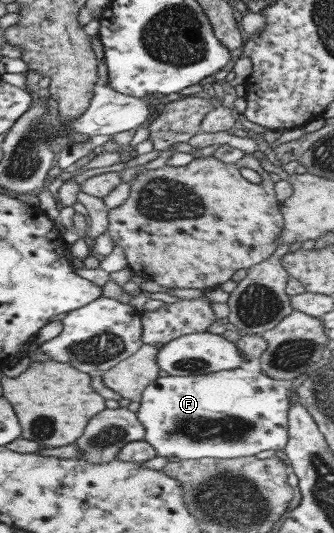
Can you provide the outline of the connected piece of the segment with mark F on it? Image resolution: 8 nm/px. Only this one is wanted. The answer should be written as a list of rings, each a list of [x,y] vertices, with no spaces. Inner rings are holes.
[[[236,368],[200,375],[157,377],[142,390],[139,403],[136,417],[144,427],[143,441],[152,447],[156,456],[179,460],[242,458],[255,456],[259,451],[283,450],[288,441],[287,389],[279,380],[262,372]]]

